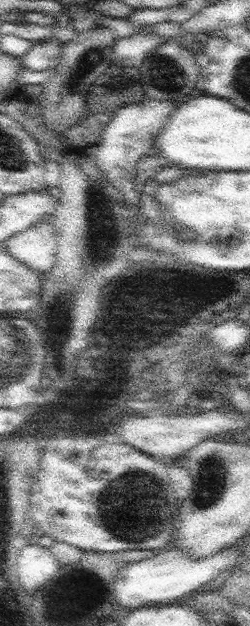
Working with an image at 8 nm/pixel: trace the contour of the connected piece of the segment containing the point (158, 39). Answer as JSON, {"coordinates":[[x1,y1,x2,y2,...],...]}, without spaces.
{"coordinates":[[140,32,128,38,118,39,113,48,112,64,139,69,149,55,157,50,165,40,155,32]]}

